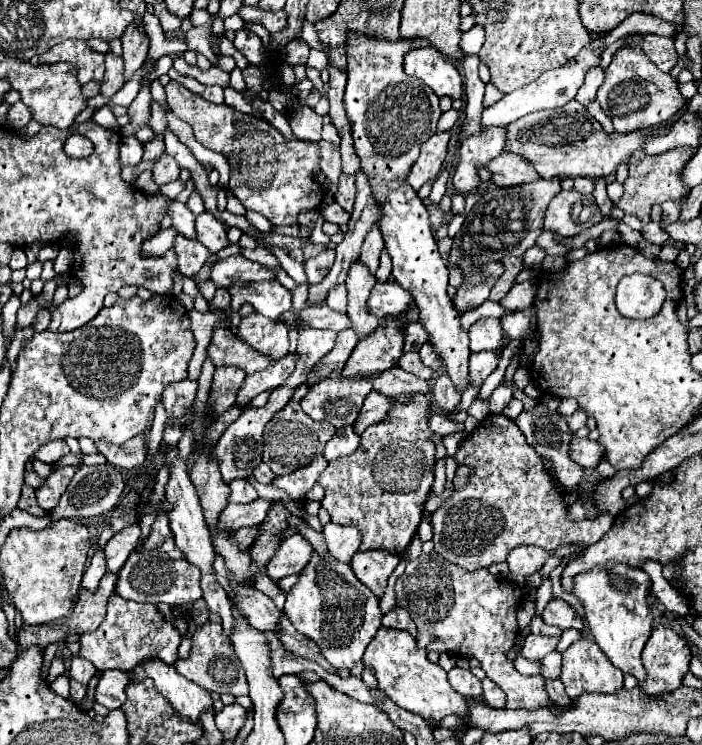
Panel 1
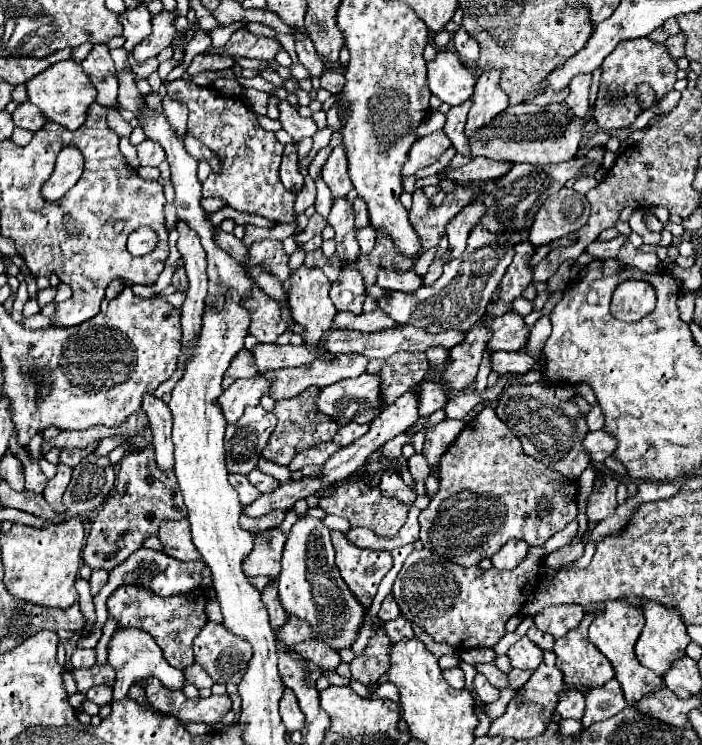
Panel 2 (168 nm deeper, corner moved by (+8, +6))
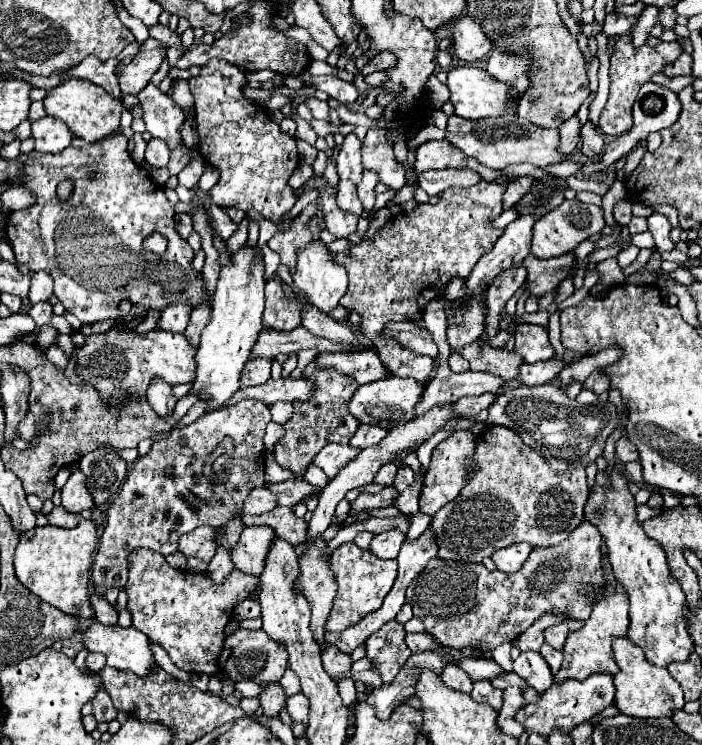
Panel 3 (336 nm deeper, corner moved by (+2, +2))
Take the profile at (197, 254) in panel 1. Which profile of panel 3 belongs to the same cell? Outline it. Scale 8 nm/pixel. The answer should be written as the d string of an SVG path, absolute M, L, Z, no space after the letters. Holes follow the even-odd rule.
M178 303L178 305L170 305L158 319L158 329L164 329L164 331L172 331L172 333L184 333L186 325L188 325L188 319L190 319L190 311L192 307L184 305L184 303Z

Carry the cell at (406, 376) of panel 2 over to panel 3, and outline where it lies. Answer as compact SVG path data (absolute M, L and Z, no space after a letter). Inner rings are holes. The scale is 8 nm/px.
M508 179L502 183L480 181L472 187L452 187L442 193L436 205L416 205L410 213L392 215L372 239L352 247L352 257L342 257L340 263L348 269L350 285L340 305L354 309L360 317L362 335L374 345L386 369L398 377L414 377L426 381L434 367L434 359L404 349L398 341L384 335L386 323L392 321L422 321L422 311L434 299L444 297L446 285L456 279L468 279L476 259L480 259L504 229L496 229L492 221L500 217L502 195Z

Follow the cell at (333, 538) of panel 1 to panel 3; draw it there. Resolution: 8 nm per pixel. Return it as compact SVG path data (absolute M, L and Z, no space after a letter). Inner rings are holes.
M388 531L388 533L380 533L372 539L372 547L370 551L374 555L378 555L380 559L396 559L400 553L404 541L404 533L400 531Z

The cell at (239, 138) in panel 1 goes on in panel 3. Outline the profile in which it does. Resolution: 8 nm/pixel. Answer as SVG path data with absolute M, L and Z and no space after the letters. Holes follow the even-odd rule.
M208 61L206 67L202 67L200 75L190 77L188 83L190 83L190 93L194 95L196 129L200 135L198 153L206 157L206 161L218 167L220 171L220 179L216 187L210 191L214 203L222 209L228 207L236 207L242 211L254 209L268 221L280 221L282 215L286 215L296 203L296 195L288 187L288 177L294 173L294 169L300 163L300 155L296 151L296 139L282 133L280 125L274 123L260 105L250 103L244 97L242 89L246 85L246 75L242 69L230 65L228 61Z

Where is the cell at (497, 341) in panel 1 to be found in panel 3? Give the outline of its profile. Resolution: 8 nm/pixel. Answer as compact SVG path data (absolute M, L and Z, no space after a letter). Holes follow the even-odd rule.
M522 323L516 329L516 347L514 351L522 355L528 363L538 363L538 361L548 361L554 357L554 349L548 341L548 329L540 325L530 325Z

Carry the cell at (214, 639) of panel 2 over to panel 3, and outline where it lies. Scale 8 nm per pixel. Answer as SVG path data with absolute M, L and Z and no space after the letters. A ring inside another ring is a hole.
M238 629L224 641L224 651L220 655L220 669L230 675L234 681L254 681L254 683L278 683L286 671L288 665L288 651L278 641L272 641L262 629L250 631L250 629Z

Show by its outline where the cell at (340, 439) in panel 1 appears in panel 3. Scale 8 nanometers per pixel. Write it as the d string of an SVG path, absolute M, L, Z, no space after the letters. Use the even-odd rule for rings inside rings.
M360 425L358 431L356 431L356 435L352 437L350 445L352 445L352 447L358 447L358 449L364 449L364 447L376 445L376 443L382 441L386 435L388 435L388 431L376 427L376 425Z

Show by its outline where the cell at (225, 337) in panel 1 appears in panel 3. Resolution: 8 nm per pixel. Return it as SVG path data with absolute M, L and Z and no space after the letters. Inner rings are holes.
M374 349L360 351L360 353L320 353L316 363L320 367L334 367L340 369L340 373L354 377L360 385L388 379L390 373L386 371L384 363L380 361L378 353Z

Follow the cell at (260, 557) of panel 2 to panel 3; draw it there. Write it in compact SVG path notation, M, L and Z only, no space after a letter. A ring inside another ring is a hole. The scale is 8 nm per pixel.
M268 525L260 527L244 527L244 533L240 533L240 545L232 549L230 559L236 569L250 575L260 575L264 569L266 553L274 541L276 533Z

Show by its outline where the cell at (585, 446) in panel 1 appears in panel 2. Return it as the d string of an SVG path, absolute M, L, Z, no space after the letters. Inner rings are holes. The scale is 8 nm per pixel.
M590 431L584 437L584 449L592 457L592 463L600 465L616 449L616 439L602 431Z

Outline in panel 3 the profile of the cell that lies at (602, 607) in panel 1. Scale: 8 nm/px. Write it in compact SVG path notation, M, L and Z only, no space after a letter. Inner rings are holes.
M628 637L614 641L614 657L620 667L620 673L614 675L614 685L616 685L614 707L620 713L630 717L650 719L650 717L670 717L676 709L684 707L680 683L668 673L668 669L656 669L656 665L648 663L644 651L636 647Z

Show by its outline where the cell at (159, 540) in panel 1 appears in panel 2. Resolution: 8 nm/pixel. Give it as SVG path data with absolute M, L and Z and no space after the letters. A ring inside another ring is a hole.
M166 519L158 529L158 539L164 545L164 551L170 553L172 557L178 557L180 561L200 559L200 553L190 537L190 523L186 519L182 521Z

